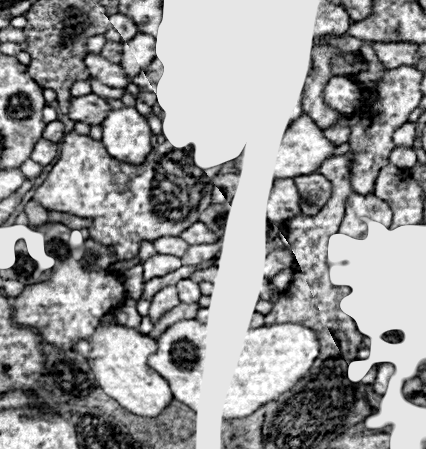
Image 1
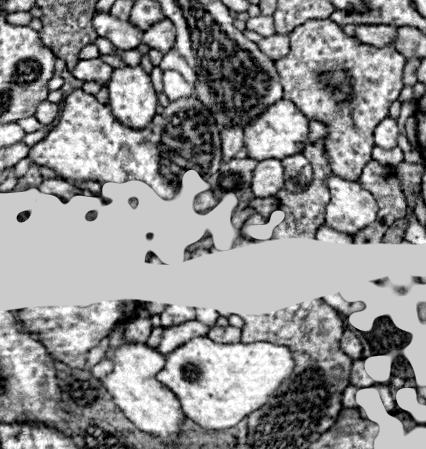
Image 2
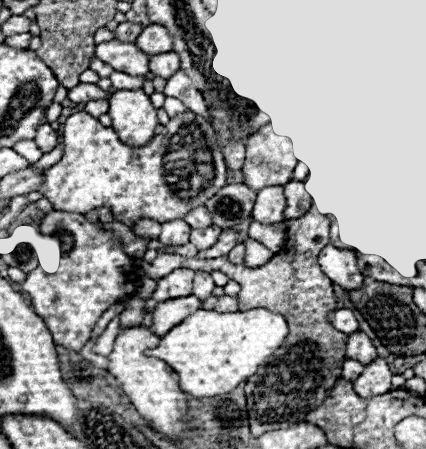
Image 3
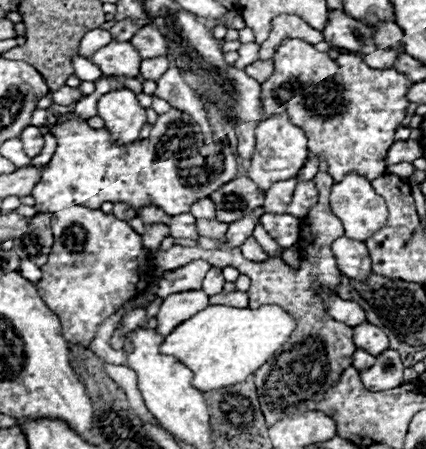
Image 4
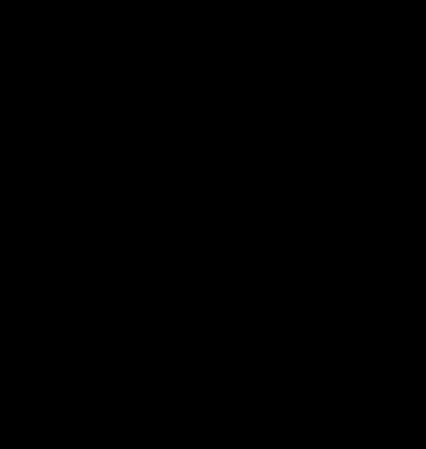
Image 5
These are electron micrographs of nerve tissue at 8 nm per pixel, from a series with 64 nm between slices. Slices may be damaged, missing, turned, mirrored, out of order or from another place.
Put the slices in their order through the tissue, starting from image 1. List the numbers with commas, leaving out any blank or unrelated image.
1, 2, 3, 4

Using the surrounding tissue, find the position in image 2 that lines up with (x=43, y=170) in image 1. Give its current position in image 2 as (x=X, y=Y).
(x=45, y=130)

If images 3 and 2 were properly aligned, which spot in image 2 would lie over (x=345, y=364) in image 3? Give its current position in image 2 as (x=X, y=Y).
(x=347, y=385)

